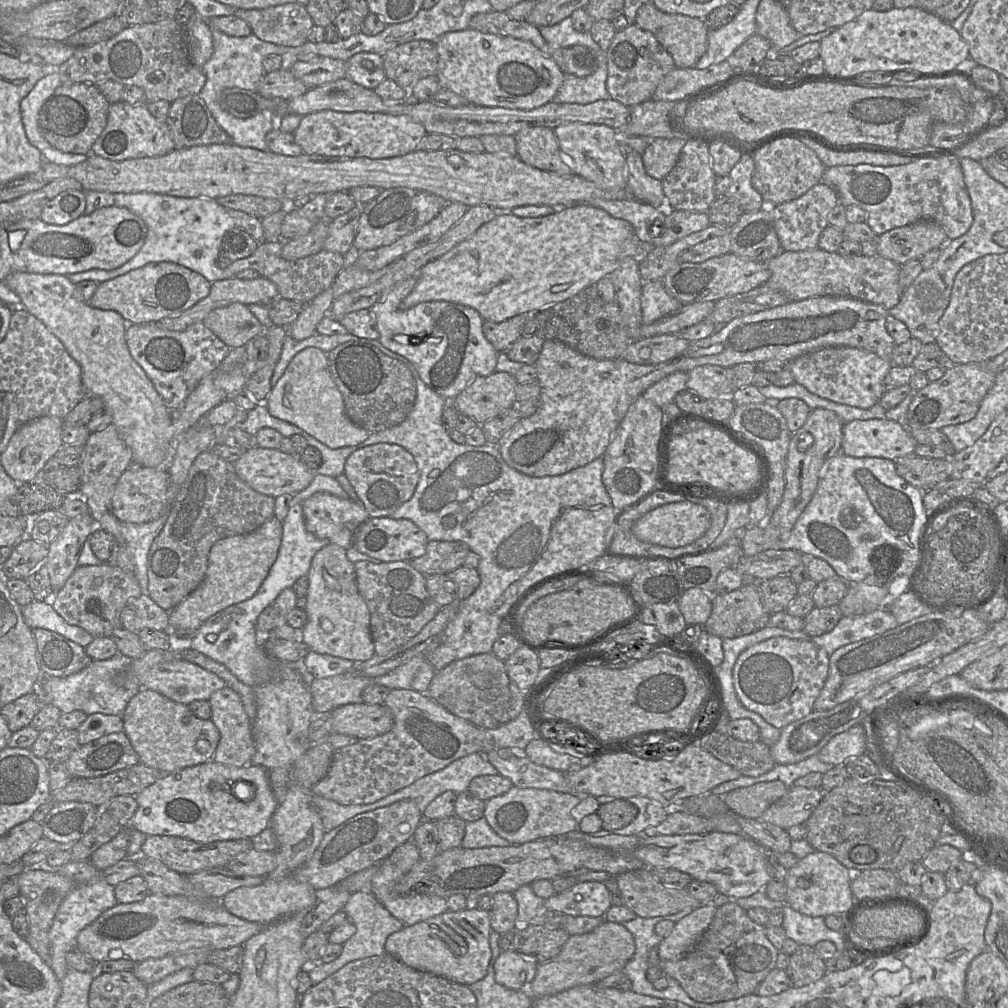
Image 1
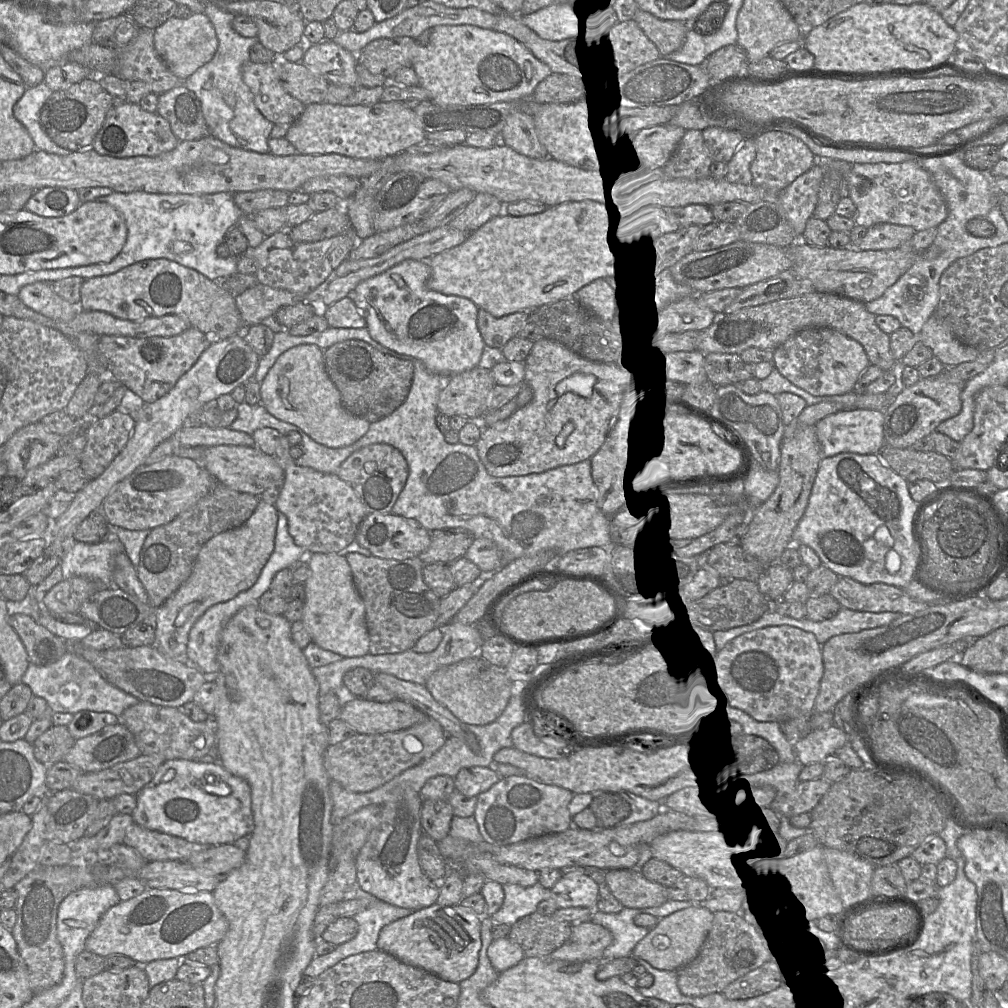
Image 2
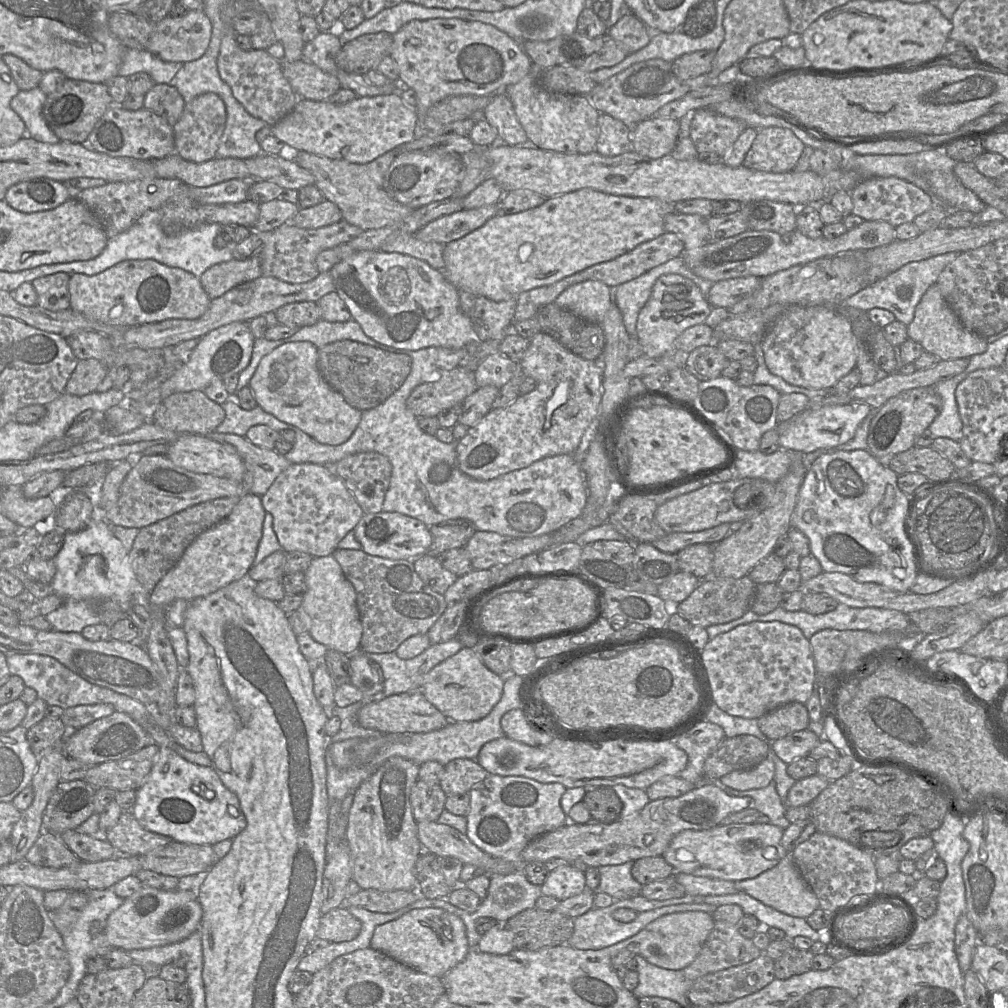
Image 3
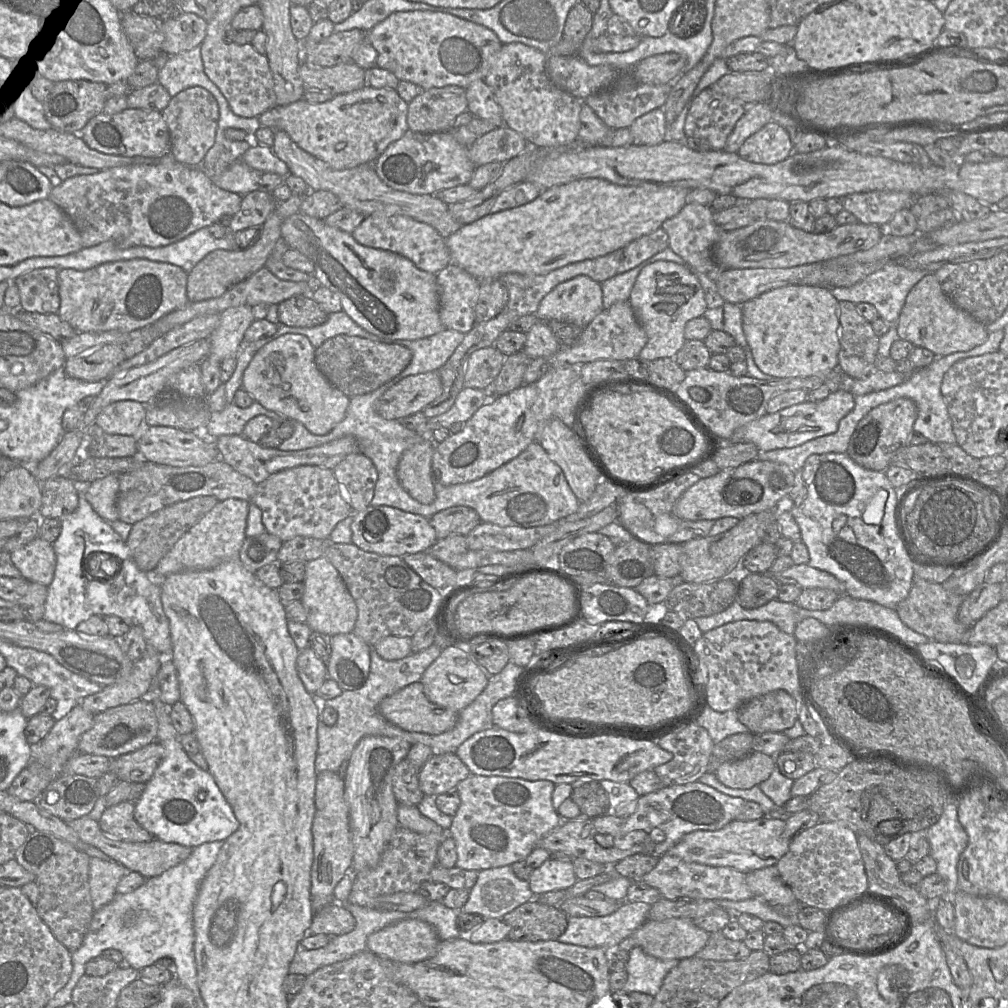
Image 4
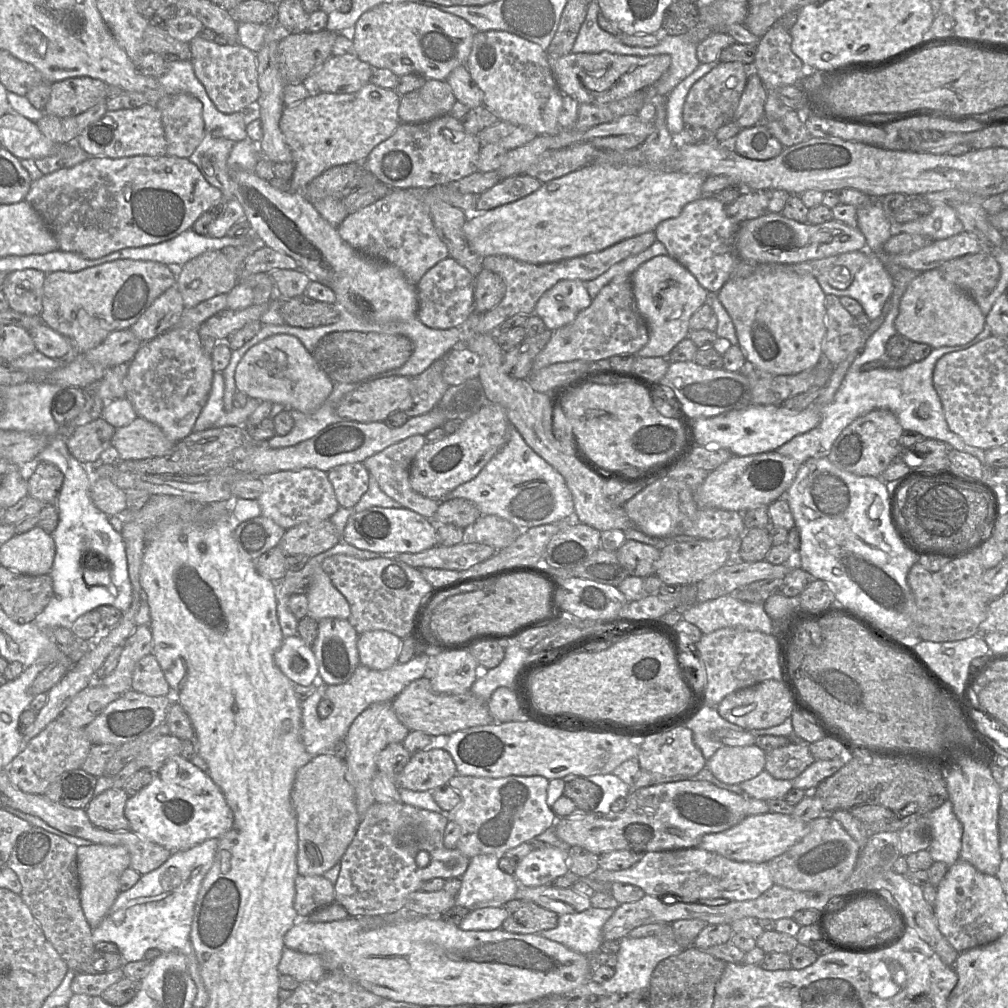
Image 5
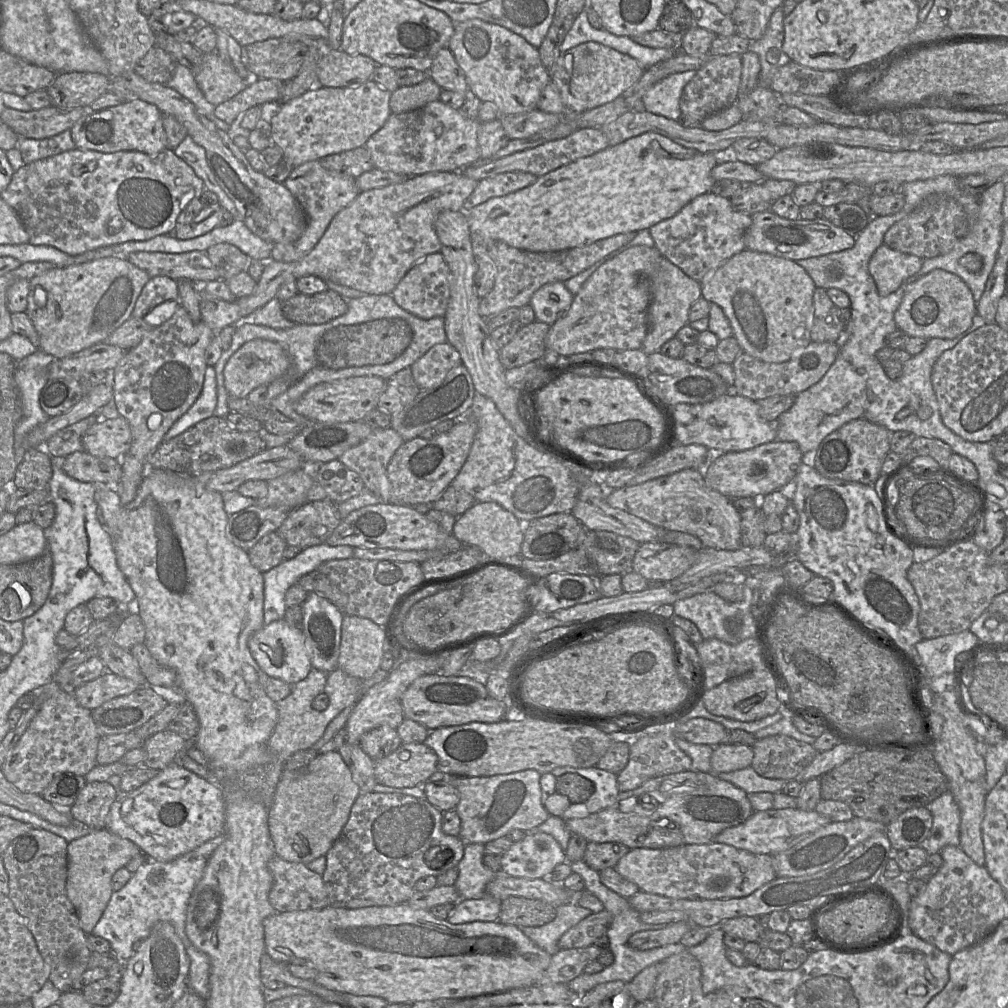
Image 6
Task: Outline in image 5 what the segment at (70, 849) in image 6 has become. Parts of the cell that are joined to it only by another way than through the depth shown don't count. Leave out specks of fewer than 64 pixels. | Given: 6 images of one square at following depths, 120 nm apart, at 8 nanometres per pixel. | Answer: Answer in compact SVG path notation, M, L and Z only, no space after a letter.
M92 843L88 846L79 846L77 848L77 867L81 907L89 925L95 929L120 893L119 879L124 870L130 867L130 854L124 846L120 845Z

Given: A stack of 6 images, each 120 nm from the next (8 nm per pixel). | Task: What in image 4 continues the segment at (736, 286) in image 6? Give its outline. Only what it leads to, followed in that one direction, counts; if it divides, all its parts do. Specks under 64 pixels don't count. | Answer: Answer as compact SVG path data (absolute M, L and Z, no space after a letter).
M788 285L764 292L740 306L744 334L763 373L775 378L809 377L838 368L839 307L830 288Z

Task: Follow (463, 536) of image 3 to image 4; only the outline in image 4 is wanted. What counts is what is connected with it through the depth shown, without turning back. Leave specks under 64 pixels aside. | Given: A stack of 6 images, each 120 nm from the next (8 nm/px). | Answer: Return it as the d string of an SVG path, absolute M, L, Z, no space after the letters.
M453 506L429 518L438 539L452 534L467 536L480 522L477 512L467 506Z

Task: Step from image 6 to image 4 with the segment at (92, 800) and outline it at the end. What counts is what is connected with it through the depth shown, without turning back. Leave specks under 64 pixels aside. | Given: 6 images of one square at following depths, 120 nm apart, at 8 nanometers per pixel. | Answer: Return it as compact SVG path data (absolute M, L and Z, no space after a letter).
M122 801L106 807L98 820L100 829L109 837L127 842L148 842L154 836L134 818L134 807L130 801Z

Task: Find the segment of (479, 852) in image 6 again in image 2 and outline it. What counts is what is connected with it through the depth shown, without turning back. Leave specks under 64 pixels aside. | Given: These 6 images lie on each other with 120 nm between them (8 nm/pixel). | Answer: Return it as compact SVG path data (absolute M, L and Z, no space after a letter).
M536 883L530 887L516 884L502 885L504 901L501 908L491 915L494 926L506 924L511 926L520 918L536 912L537 905L549 897L548 889Z

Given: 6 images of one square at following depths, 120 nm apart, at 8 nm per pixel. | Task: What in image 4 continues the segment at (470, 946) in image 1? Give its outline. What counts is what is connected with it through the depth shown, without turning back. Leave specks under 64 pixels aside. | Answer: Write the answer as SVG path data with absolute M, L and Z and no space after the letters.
M406 919L369 935L366 949L382 959L414 964L434 957L439 944L432 926L417 919Z

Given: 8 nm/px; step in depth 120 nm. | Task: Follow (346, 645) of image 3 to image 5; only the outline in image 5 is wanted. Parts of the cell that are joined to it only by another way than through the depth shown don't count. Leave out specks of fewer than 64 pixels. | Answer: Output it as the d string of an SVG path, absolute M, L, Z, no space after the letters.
M317 567L312 574L312 586L307 592L308 613L312 619L348 619L350 605L345 596L333 585L328 574Z

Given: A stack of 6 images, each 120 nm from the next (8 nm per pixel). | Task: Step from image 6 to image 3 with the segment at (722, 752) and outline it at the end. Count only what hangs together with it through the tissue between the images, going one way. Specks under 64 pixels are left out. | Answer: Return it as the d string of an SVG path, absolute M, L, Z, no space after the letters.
M765 758L757 766L747 770L732 771L720 778L720 781L730 788L744 791L764 788L773 780L775 773L774 763Z

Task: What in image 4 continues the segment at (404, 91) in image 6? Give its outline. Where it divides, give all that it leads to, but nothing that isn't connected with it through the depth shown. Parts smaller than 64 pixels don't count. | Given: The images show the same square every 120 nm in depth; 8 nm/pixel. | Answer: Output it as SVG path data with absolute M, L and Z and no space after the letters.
M445 86L422 91L408 103L409 130L418 133L436 133L455 129L455 118L467 111L465 89Z

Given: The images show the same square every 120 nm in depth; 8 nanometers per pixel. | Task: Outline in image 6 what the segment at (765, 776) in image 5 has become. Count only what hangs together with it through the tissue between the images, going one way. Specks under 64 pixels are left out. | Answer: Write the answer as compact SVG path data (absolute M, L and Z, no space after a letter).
M747 767L732 772L716 772L718 778L726 780L743 789L747 794L756 792L781 792L789 780L768 779L760 776L752 767Z

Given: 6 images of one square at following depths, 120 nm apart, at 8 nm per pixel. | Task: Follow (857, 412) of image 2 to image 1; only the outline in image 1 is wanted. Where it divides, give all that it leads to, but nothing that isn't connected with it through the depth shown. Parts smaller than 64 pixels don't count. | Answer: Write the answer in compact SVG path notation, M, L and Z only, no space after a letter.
M887 418L852 420L843 425L841 453L848 456L893 461L914 453L917 445L907 428Z

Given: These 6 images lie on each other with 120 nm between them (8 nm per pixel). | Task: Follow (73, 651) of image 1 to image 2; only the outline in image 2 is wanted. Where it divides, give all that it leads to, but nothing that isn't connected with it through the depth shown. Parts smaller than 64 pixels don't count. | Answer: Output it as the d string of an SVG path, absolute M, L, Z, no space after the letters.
M13 610L8 622L23 642L31 663L47 666L67 653L66 640L51 633L31 616Z

